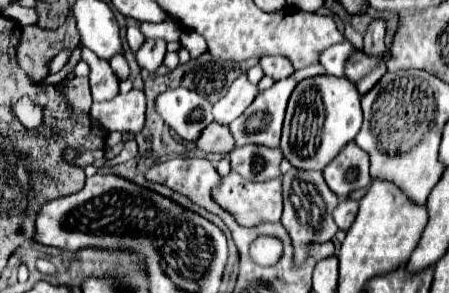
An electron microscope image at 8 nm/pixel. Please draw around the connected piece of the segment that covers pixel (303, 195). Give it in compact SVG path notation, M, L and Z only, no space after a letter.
M292 167L288 173L284 173L282 177L282 189L284 189L284 213L282 213L282 225L288 229L292 243L294 243L294 257L296 263L302 263L306 257L306 245L310 241L328 241L336 235L338 227L334 223L332 211L338 205L338 195L330 191L330 187L326 185L322 171L304 171L304 169L296 169Z

